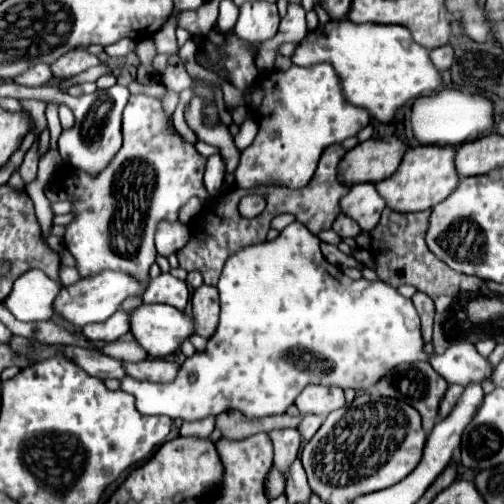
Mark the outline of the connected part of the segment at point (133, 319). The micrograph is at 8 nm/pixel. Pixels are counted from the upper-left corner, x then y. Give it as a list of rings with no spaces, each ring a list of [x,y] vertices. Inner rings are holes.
[[[140,304],[130,312],[130,334],[154,358],[176,352],[192,332],[192,318],[168,304]]]

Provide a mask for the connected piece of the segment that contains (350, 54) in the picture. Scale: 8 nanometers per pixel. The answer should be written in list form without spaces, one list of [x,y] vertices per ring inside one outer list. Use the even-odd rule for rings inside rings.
[[[330,20],[310,30],[292,54],[296,66],[330,62],[342,82],[344,98],[368,110],[378,122],[390,122],[394,114],[420,94],[430,94],[440,86],[440,72],[432,66],[428,50],[412,42],[412,36],[398,24],[352,24],[350,20]]]

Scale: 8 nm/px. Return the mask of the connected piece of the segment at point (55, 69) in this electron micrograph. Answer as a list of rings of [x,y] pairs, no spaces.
[[[78,48],[78,50],[64,54],[60,60],[56,60],[52,64],[52,74],[60,76],[60,78],[72,78],[72,76],[76,76],[92,66],[98,66],[98,64],[100,64],[100,60],[94,54],[90,54],[84,48]]]

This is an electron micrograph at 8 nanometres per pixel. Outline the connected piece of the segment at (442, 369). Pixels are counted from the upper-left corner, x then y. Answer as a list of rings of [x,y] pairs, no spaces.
[[[456,342],[442,356],[432,356],[436,372],[442,374],[450,384],[474,384],[492,378],[492,364],[488,358],[480,356],[472,342]]]

